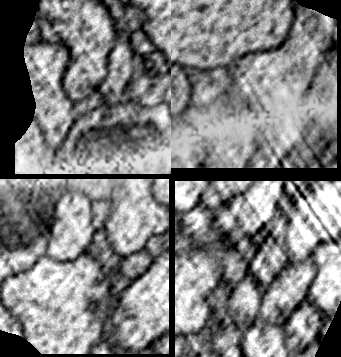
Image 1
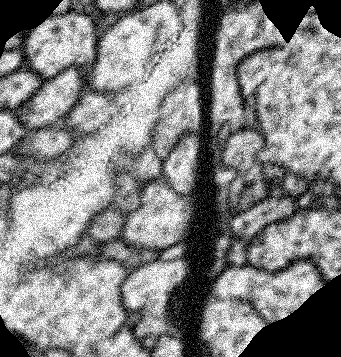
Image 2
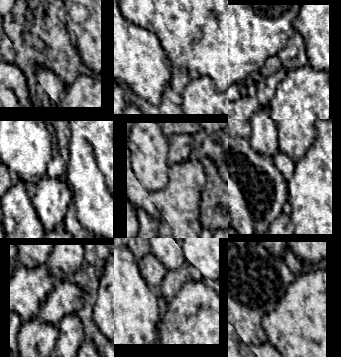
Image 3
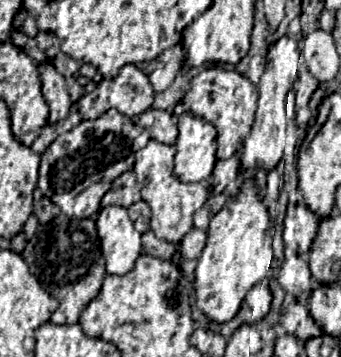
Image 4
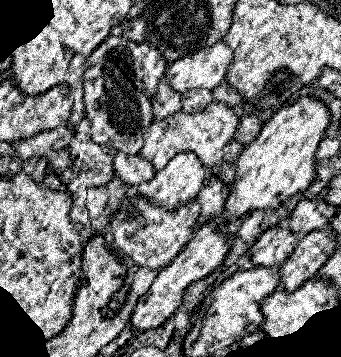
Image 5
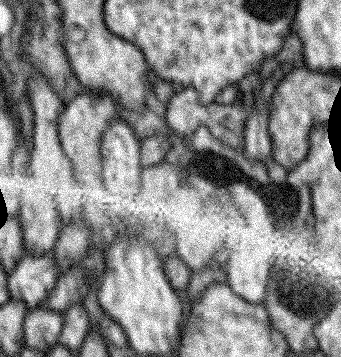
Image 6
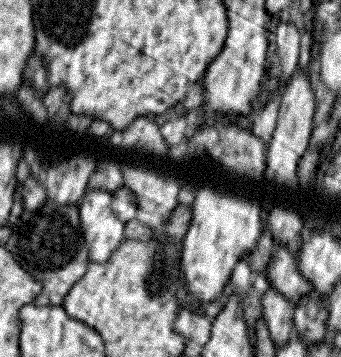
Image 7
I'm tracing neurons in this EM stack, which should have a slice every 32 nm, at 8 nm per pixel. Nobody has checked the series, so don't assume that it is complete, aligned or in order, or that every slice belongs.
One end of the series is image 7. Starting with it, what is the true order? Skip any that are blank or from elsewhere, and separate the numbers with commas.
7, 5, 4, 1, 2, 6, 3

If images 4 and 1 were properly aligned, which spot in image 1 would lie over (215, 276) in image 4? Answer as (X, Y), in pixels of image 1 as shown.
(143, 301)

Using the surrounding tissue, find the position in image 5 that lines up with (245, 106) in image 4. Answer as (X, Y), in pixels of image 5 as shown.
(169, 250)

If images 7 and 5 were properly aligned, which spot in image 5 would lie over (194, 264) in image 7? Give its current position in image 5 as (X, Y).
(290, 119)

